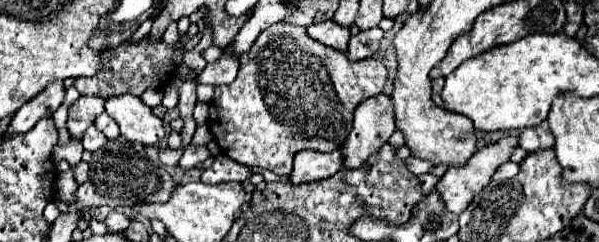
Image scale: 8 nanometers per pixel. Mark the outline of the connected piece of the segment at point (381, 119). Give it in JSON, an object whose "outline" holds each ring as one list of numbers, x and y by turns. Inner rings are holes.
{"outline":[[387,95,371,97,359,103,353,129,343,143,343,167,359,169,373,153,377,153,395,131,395,111]]}

